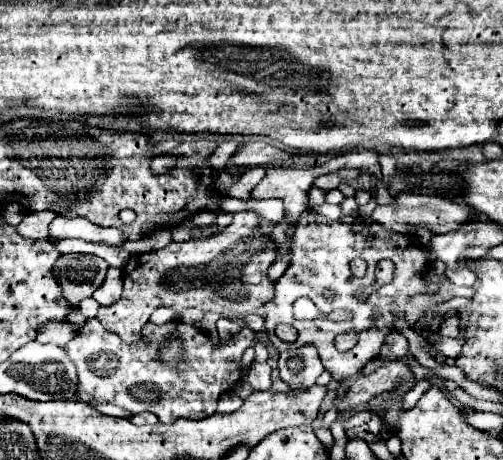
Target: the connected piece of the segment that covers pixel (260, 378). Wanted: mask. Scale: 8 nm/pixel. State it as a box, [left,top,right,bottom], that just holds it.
[245,363,271,391]

